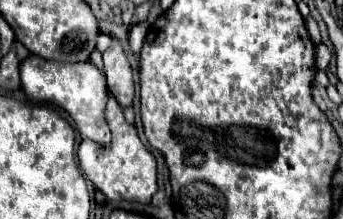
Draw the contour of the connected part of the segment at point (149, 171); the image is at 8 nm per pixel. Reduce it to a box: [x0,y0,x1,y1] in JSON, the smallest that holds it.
[77,96,157,202]

